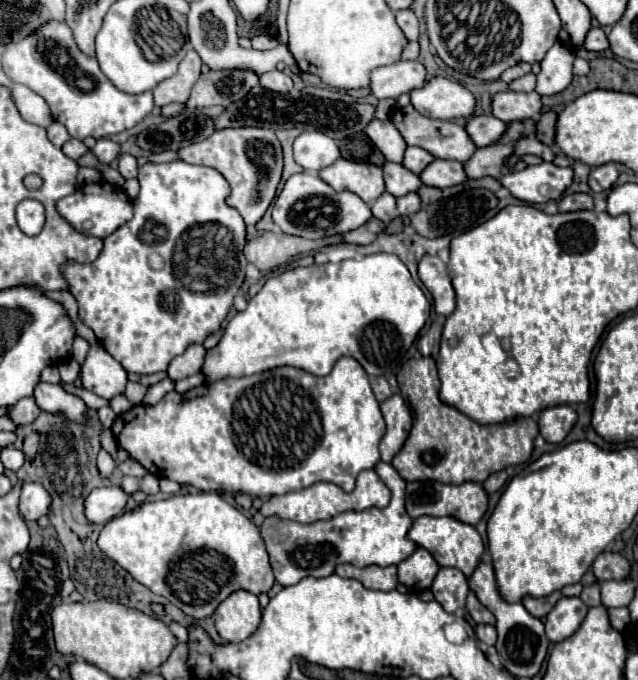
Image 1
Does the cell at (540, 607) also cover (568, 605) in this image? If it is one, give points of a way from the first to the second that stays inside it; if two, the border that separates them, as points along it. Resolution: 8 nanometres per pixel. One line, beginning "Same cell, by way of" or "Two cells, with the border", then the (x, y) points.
Two cells, with the border (545, 617), (552, 610), (552, 607), (555, 606), (555, 604), (561, 599), (562, 595)

